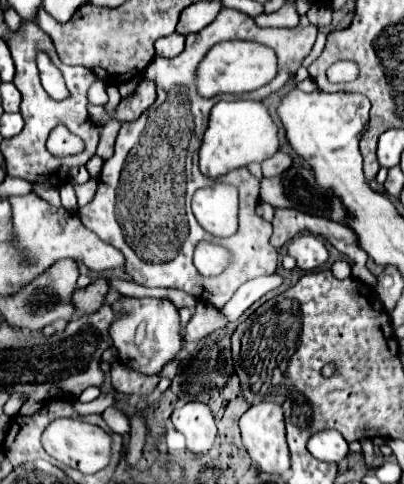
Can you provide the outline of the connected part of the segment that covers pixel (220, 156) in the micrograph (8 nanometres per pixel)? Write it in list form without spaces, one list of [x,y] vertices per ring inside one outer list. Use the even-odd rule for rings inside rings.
[[[221,100],[213,106],[209,128],[205,130],[201,150],[199,150],[199,166],[201,172],[217,178],[227,174],[233,168],[247,166],[249,162],[263,162],[271,158],[279,150],[277,124],[273,122],[267,106],[259,100]]]

